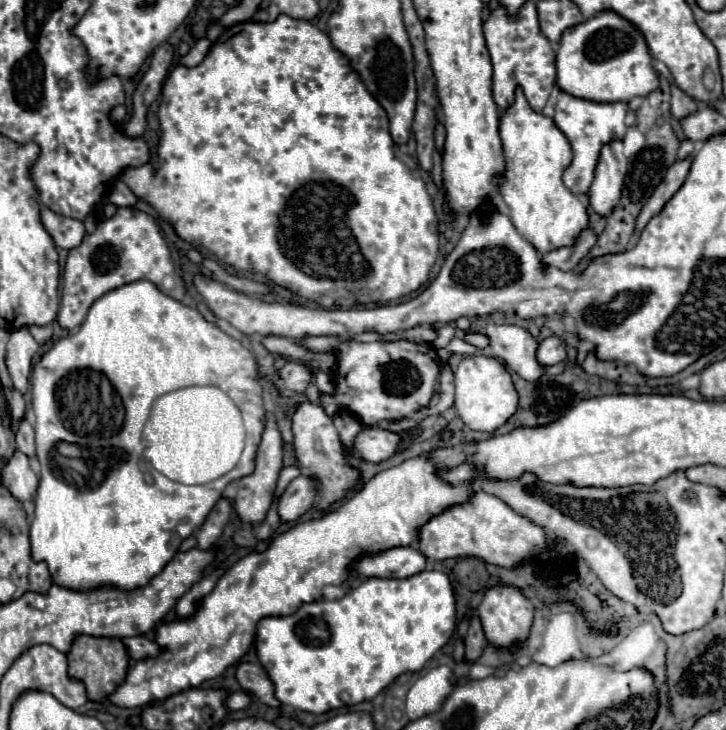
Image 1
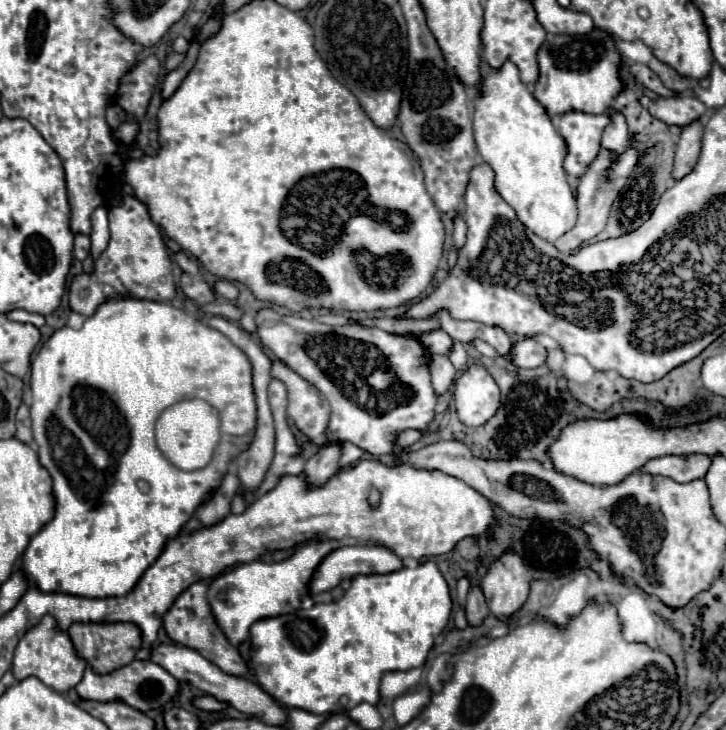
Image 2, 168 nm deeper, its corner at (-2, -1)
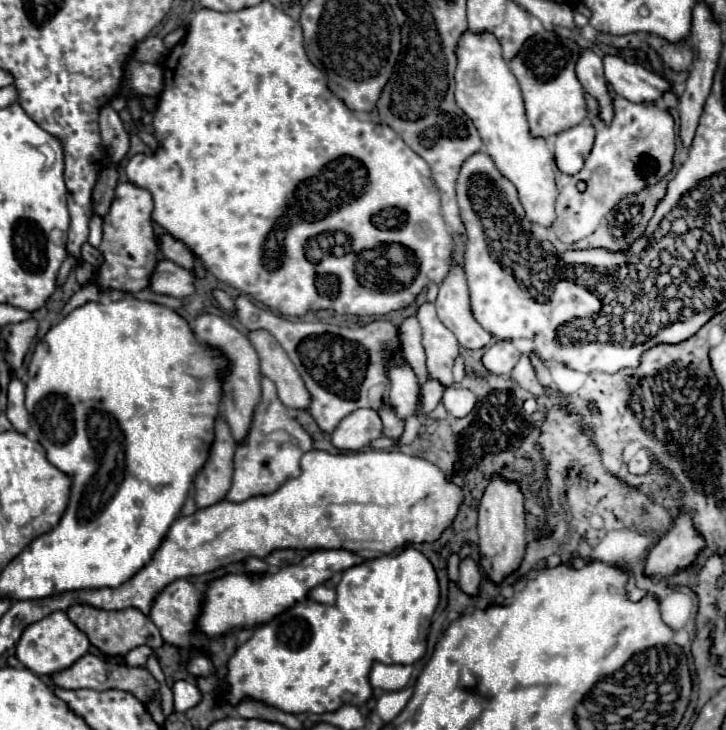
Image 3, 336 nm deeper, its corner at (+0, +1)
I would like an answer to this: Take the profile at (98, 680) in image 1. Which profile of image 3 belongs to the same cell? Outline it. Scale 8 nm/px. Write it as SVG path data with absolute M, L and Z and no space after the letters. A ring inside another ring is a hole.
M73 604L67 608L67 616L71 618L71 622L77 624L79 630L83 630L89 636L91 644L99 646L99 650L103 654L109 654L109 656L115 656L115 654L125 656L129 650L133 650L135 646L141 646L141 644L147 644L153 650L163 646L163 638L161 638L157 626L151 622L149 616L145 616L137 608L99 610L99 608L93 608L89 604Z

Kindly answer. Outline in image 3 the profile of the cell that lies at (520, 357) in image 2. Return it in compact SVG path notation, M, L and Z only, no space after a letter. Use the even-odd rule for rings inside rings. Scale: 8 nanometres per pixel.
M499 340L493 346L485 348L481 362L483 362L483 366L487 368L489 374L501 376L501 374L509 374L519 358L521 358L521 352L513 346L513 342Z

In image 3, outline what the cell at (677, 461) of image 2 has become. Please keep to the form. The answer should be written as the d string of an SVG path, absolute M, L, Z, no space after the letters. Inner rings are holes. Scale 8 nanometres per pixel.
M639 450L629 462L627 462L627 468L631 474L647 474L651 470L651 460L649 460L649 454L647 450Z

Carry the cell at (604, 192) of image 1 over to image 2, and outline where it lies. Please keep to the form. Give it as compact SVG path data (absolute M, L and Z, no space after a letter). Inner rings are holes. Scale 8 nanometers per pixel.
M613 114L611 124L603 132L601 148L609 150L615 156L621 156L627 150L627 146L629 146L629 132L627 132L625 118L621 114Z

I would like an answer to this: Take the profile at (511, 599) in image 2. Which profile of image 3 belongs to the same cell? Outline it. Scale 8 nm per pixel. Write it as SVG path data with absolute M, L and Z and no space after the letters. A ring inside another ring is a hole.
M493 474L483 490L479 502L477 516L477 532L479 532L479 552L481 552L481 568L493 582L501 582L509 576L521 562L525 554L525 498L519 482L507 480L501 474Z

